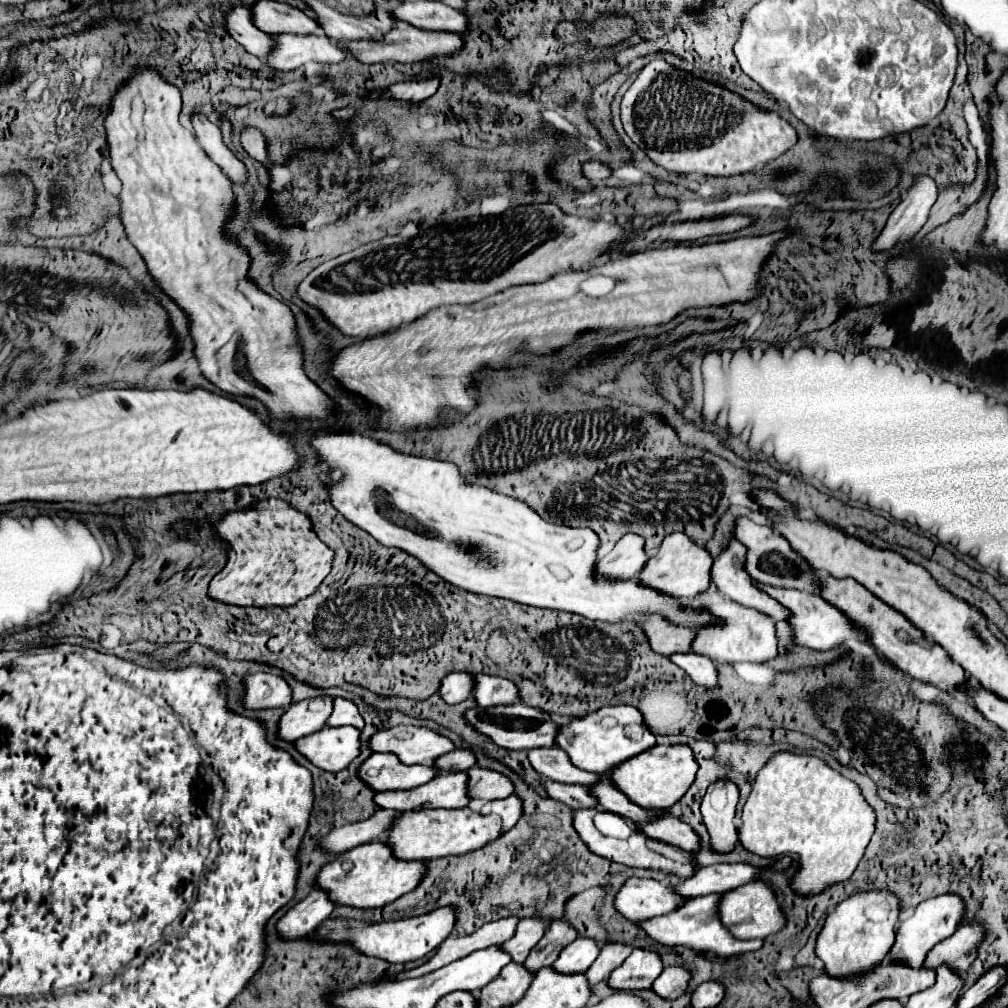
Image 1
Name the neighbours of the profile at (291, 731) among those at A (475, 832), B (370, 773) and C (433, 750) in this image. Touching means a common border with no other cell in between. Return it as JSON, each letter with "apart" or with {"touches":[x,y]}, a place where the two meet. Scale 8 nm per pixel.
{"A":"apart","B":"apart","C":"apart"}

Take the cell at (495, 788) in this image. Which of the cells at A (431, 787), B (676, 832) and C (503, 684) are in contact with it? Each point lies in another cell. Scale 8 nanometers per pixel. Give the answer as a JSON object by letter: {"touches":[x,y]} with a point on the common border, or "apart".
{"A":{"touches":[468,785]},"B":"apart","C":"apart"}

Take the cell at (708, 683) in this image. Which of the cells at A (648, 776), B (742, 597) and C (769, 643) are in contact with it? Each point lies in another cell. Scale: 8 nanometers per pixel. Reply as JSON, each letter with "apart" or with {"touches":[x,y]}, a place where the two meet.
{"A":"apart","B":"apart","C":{"touches":[702,655]}}

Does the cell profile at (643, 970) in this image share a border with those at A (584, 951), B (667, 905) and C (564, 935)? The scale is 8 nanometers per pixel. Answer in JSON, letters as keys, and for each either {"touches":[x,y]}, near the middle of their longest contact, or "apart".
{"A":"apart","B":"apart","C":"apart"}

